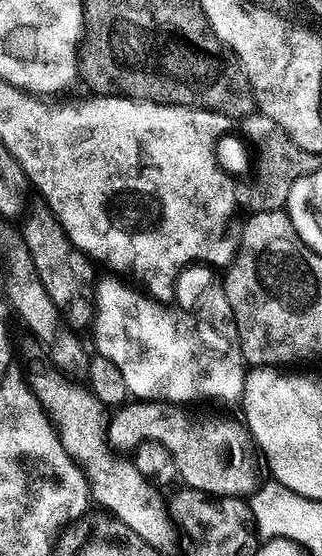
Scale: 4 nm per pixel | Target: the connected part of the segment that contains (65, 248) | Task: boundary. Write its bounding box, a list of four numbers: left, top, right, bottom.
[22,207,94,330]

